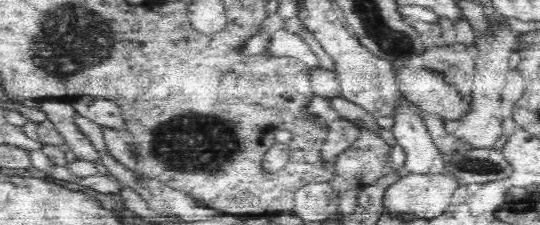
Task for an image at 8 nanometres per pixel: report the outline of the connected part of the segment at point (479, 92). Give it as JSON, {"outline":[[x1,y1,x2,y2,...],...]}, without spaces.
{"outline":[[488,19,488,29,484,29,478,36,474,36,473,54,475,56,474,89,470,96,471,110,460,119,445,119,441,127,449,136,464,138,476,147,488,147,494,145,502,134,502,121,506,117,501,106,501,91,504,77,509,73,508,58,516,51,520,43,520,33,516,33,508,23,504,21,492,21]]}

